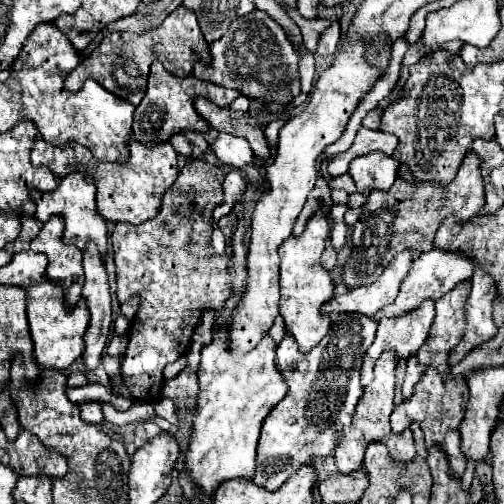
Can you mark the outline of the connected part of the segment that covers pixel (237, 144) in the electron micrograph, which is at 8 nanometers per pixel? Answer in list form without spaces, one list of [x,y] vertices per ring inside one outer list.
[[[218,132],[218,138],[214,140],[214,144],[210,148],[214,150],[214,154],[218,156],[218,160],[222,164],[234,166],[246,178],[250,178],[254,154],[252,154],[252,150],[250,150],[250,146],[244,138],[232,136],[232,134],[226,134],[226,132]]]

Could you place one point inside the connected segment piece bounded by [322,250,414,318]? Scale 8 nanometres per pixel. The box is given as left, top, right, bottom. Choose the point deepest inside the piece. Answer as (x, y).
(367, 300)

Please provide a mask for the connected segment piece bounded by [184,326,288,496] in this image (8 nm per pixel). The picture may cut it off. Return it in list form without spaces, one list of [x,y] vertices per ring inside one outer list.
[[[220,326],[212,344],[202,350],[202,362],[198,370],[200,392],[184,460],[184,470],[188,472],[192,484],[196,484],[196,488],[200,488],[200,492],[206,496],[212,496],[224,480],[250,480],[254,476],[256,444],[262,422],[288,390],[280,370],[274,364],[276,346],[270,336],[264,336],[264,340],[240,360],[234,360],[226,348],[226,342],[228,328]]]

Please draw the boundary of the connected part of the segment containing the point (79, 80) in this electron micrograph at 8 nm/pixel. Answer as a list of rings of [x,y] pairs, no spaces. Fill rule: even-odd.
[[[178,6],[164,22],[160,28],[150,30],[142,36],[132,34],[132,32],[112,32],[108,34],[102,44],[88,56],[84,58],[76,70],[70,72],[66,78],[66,88],[70,92],[78,92],[84,84],[86,78],[96,80],[100,86],[104,86],[108,92],[112,92],[118,98],[124,98],[138,106],[138,98],[144,96],[146,92],[146,80],[148,80],[148,70],[154,60],[160,60],[166,70],[174,72],[176,78],[186,78],[192,74],[194,60],[210,60],[210,50],[208,44],[204,44],[202,32],[198,36],[198,20],[194,12],[190,12],[184,6]]]

